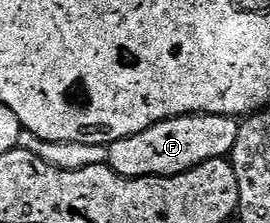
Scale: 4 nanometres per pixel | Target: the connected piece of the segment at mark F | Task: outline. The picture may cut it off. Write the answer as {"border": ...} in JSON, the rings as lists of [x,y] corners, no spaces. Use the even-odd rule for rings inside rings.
{"border":[[[174,116],[141,130],[141,134],[106,145],[105,164],[119,176],[129,178],[176,176],[210,160],[230,157],[239,126],[240,121],[234,116]]]}

